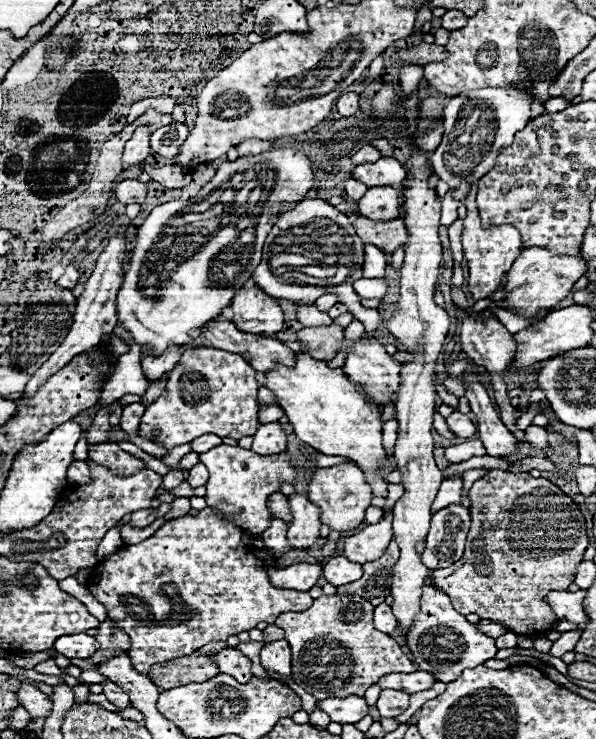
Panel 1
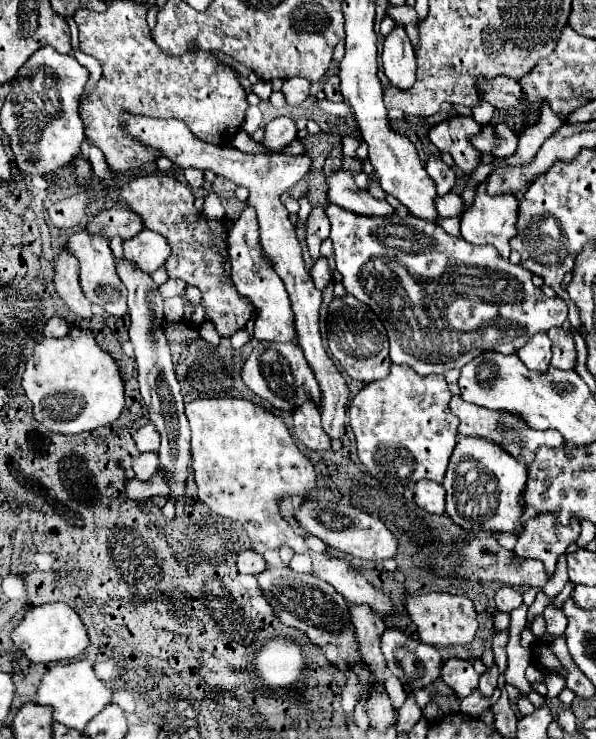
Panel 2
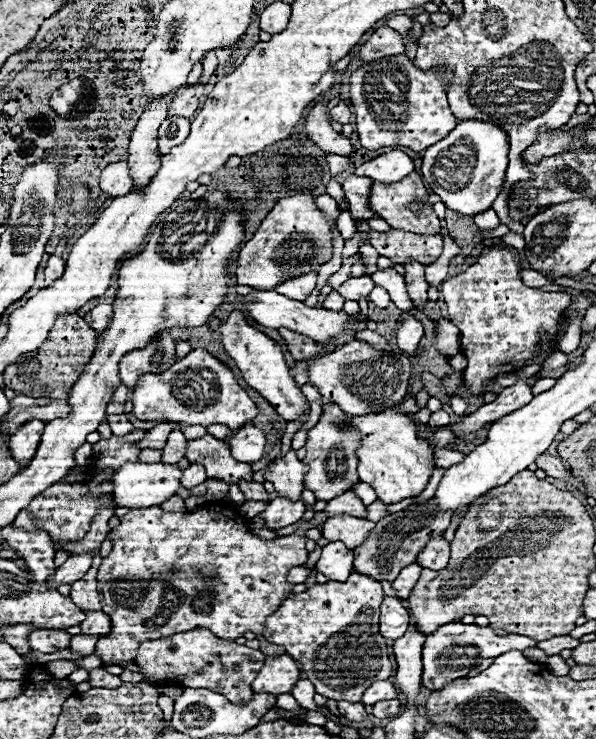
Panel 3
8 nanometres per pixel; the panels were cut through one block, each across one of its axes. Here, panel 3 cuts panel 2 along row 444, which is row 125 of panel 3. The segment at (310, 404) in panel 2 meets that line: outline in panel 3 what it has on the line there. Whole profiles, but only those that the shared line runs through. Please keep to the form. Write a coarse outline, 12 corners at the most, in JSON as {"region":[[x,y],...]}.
{"region":[[326,102],[306,116],[304,132],[324,152],[350,156],[352,144],[328,122]]}

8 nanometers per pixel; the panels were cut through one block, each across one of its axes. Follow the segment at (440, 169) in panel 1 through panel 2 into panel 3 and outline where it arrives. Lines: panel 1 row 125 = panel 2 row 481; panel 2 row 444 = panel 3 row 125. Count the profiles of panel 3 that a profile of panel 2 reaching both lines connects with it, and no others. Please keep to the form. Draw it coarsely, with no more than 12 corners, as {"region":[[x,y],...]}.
{"region":[[484,120],[422,158],[446,208],[476,216],[504,184],[508,134]]}

